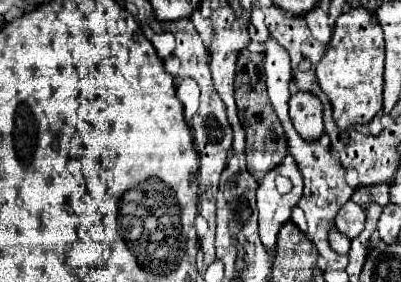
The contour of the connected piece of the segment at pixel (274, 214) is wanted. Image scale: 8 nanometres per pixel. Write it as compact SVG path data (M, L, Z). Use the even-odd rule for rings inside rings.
M291 154L285 156L285 162L271 170L257 188L257 208L259 208L259 238L267 250L275 250L275 240L285 222L291 218L293 206L297 206L303 194L303 178ZM285 176L291 180L293 188L289 194L281 196L275 186L275 178Z

